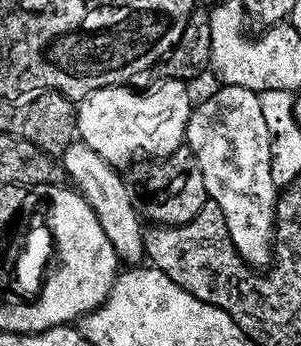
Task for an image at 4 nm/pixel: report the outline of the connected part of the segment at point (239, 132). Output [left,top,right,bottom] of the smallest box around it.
[185,85,277,270]

